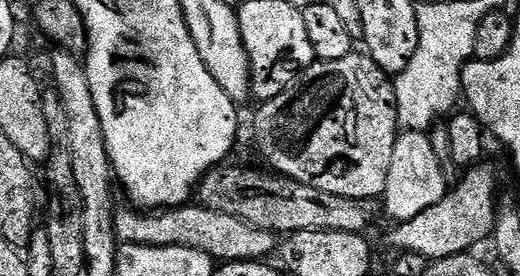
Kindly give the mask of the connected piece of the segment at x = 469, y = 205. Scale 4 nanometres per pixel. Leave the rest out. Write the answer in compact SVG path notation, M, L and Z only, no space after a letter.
M476 164L462 175L458 184L450 187L447 195L433 204L433 208L425 208L421 216L413 216L407 222L392 225L387 234L387 242L395 252L417 252L429 260L446 260L459 254L474 251L478 242L492 237L495 232L495 174L484 164Z

